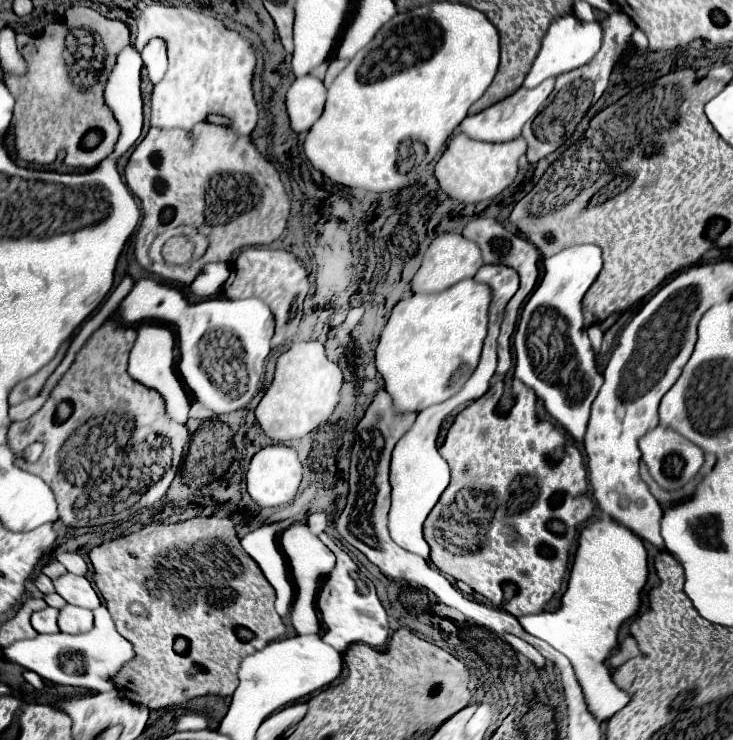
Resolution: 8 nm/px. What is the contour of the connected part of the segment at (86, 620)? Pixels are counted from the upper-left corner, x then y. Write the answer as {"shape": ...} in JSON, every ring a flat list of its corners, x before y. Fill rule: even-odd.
{"shape":[[66,604,58,616,58,628,60,632,66,632,66,634,82,634,92,628,92,620,94,616,90,610]]}

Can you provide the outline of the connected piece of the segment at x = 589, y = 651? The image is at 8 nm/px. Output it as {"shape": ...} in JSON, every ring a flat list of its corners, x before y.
{"shape":[[604,518,588,524,578,538,568,588,556,612,540,612,520,616,520,626,548,642,552,648,570,658,576,678,588,702,588,710,598,722,608,722,620,708,630,702,630,696,620,690,612,678,606,658,618,644,618,628,624,620,634,616,640,608,640,592,648,580,646,548,642,540,624,524]]}

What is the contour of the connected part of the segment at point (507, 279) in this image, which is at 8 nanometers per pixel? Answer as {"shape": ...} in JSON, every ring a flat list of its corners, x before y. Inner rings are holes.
{"shape":[[502,264,482,266,476,272,474,280,484,282,492,290,492,304,490,304,490,314,488,314,490,322,488,322,488,334,484,340,482,354,496,354,496,338,500,332,502,314,504,314,504,308,510,302,510,298,516,294,520,280,518,280,516,270,502,266]]}

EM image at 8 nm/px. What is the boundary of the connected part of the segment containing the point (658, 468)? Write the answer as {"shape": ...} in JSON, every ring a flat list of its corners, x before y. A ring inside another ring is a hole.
{"shape":[[658,424,654,430,650,430,648,434,644,434,638,442,640,452,642,452,642,462,648,466,650,476,664,488,664,490,678,490,684,484,688,484,696,472,700,470,700,466,704,464,704,452,692,444,690,440,686,440,684,436,680,436,676,430]]}

